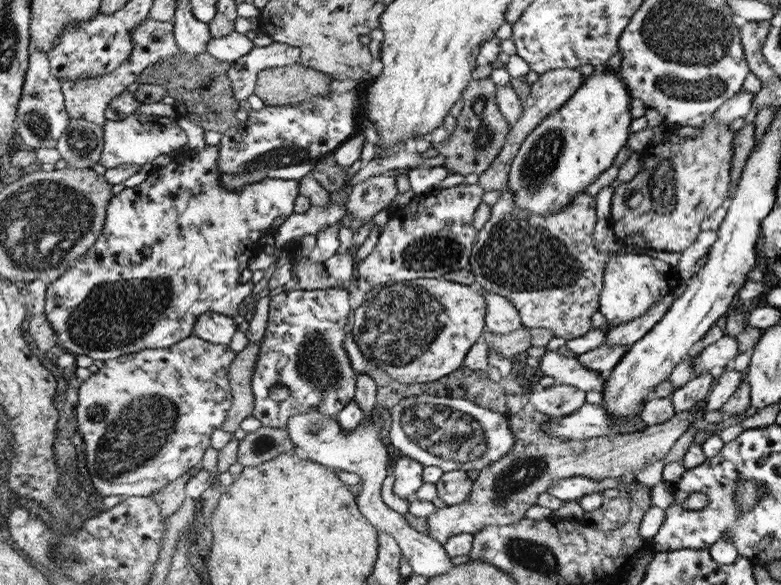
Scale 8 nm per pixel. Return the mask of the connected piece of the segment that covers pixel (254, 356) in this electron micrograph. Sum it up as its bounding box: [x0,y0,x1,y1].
[221,342,260,433]

